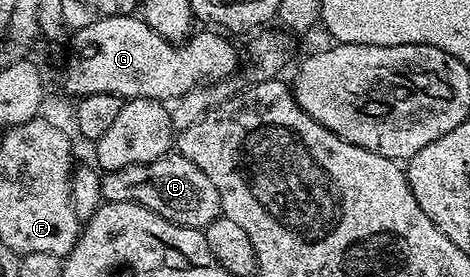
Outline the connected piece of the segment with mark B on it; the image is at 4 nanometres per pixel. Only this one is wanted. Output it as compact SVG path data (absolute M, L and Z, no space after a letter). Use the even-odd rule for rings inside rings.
M179 152L162 153L152 162L141 166L128 166L122 170L110 170L101 182L102 199L105 202L134 202L167 220L176 226L190 226L192 230L201 230L222 217L221 201L215 184L191 160Z

